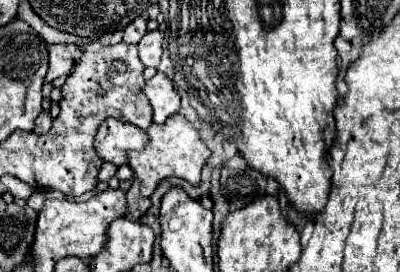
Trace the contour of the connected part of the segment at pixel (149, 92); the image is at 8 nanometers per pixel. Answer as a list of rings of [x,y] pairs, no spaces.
[[[157,72],[151,80],[147,80],[143,92],[153,106],[155,124],[163,124],[169,116],[179,112],[179,94],[177,94],[173,82],[165,74]]]

